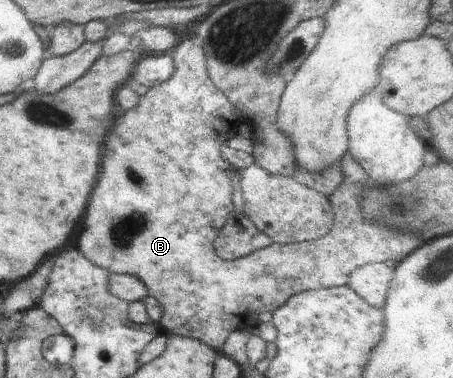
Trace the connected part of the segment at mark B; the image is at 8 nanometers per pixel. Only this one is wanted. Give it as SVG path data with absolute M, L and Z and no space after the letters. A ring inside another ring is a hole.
M188 37L173 49L172 58L174 71L172 77L166 79L158 85L148 88L145 95L140 96L138 105L132 109L116 113L113 121L112 129L108 131L106 139L104 139L104 159L102 159L102 171L100 171L100 179L92 191L90 203L88 203L88 213L86 213L86 221L84 221L84 231L80 235L80 243L78 249L82 255L86 255L90 259L92 265L97 265L107 272L115 274L128 274L129 276L137 277L145 285L147 295L154 298L163 307L163 315L160 317L164 332L177 334L178 336L188 336L196 338L211 348L222 349L224 341L231 332L238 329L240 331L250 331L259 324L258 315L263 311L272 313L277 307L280 307L287 299L290 299L295 293L300 293L306 290L317 290L324 288L331 288L334 286L346 286L349 282L349 277L356 268L365 266L366 264L388 263L388 261L396 261L400 263L404 258L407 258L418 246L417 240L410 234L401 233L391 228L383 228L382 226L373 226L365 221L361 214L360 199L362 197L362 190L369 183L369 175L364 168L361 168L352 157L349 151L346 151L342 157L341 170L343 171L343 184L329 195L329 202L335 205L336 221L333 223L332 229L321 238L309 241L298 242L293 244L270 244L268 247L262 247L258 251L253 251L250 255L238 257L238 259L220 259L214 253L214 239L222 227L222 223L226 223L229 215L234 212L234 204L232 204L232 179L236 177L237 171L232 164L225 161L220 156L218 145L225 143L226 139L233 137L236 133L230 133L232 127L236 127L239 122L232 113L233 105L228 101L228 98L211 82L206 71L204 49L202 49L202 39Z

